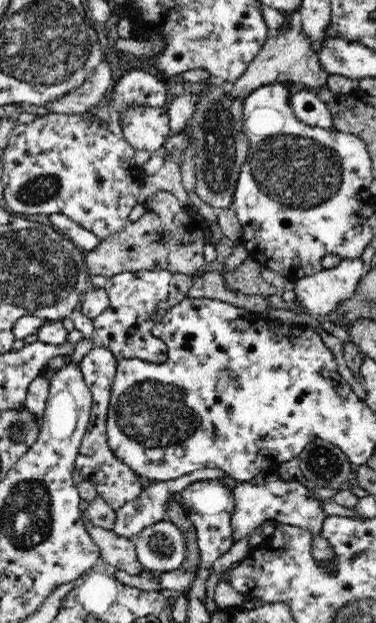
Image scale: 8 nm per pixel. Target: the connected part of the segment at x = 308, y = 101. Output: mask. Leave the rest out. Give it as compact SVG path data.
M296 88L290 95L290 106L299 121L311 127L322 128L323 131L334 127L334 121L326 106L321 101L317 90Z

